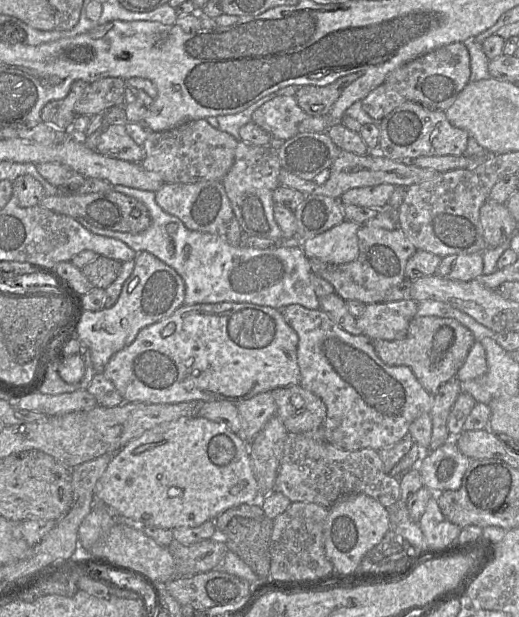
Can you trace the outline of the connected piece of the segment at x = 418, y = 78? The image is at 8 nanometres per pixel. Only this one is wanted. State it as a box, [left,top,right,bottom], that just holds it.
[384,43,470,111]

